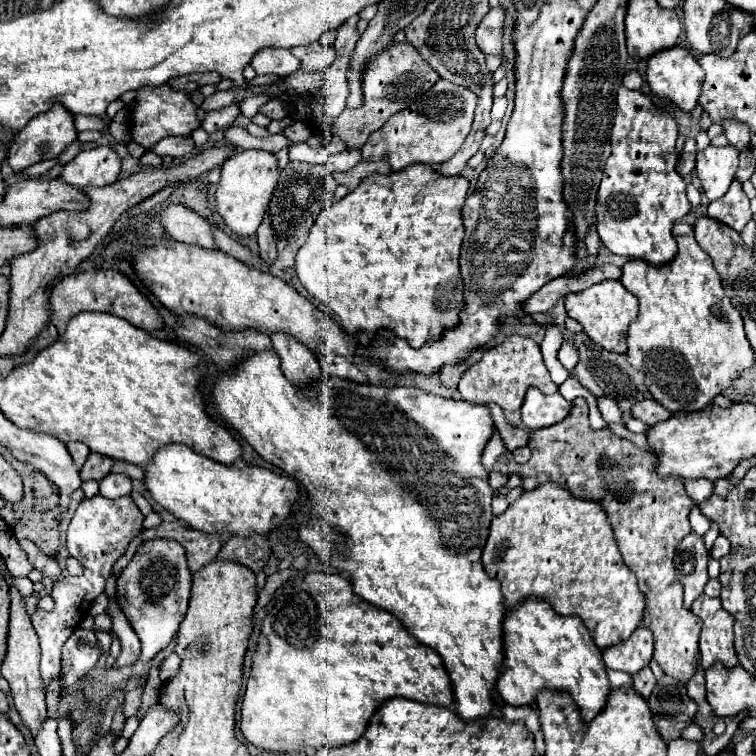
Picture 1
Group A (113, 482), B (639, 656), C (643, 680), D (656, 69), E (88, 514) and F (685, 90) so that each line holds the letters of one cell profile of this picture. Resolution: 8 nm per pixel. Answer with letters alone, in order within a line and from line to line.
A
B
C
D F
E

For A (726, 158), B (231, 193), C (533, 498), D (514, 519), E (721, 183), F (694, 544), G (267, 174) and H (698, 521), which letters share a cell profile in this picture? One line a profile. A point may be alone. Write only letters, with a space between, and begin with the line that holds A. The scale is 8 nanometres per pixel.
A E
B G
C D
F
H

